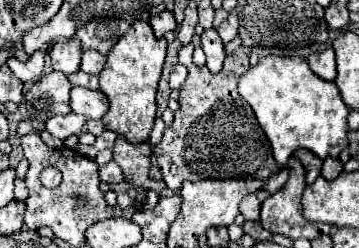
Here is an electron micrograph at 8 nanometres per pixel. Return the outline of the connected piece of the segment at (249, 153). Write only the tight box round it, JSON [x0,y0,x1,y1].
[155,44,281,190]

